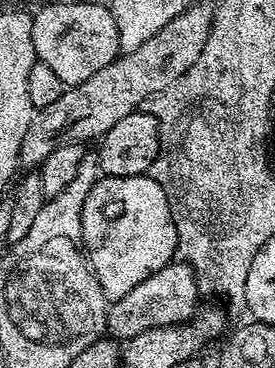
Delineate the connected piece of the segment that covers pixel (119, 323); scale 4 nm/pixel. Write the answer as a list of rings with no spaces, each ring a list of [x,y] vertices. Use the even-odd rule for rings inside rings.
[[[171,262],[163,270],[155,270],[135,290],[123,294],[123,298],[112,301],[105,313],[105,331],[112,339],[124,342],[143,334],[143,330],[155,330],[172,324],[183,324],[197,312],[197,284],[199,277],[188,264]]]

